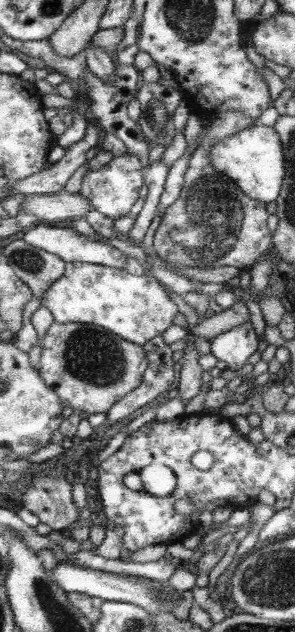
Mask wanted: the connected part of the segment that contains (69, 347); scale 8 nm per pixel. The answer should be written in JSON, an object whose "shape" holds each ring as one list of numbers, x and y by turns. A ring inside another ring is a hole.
{"shape":[[55,323,51,324,41,341,43,347,39,371,45,382,60,396,65,407,88,414,108,413,110,407,141,384,148,359,142,345,131,343,116,333,93,323]]}

